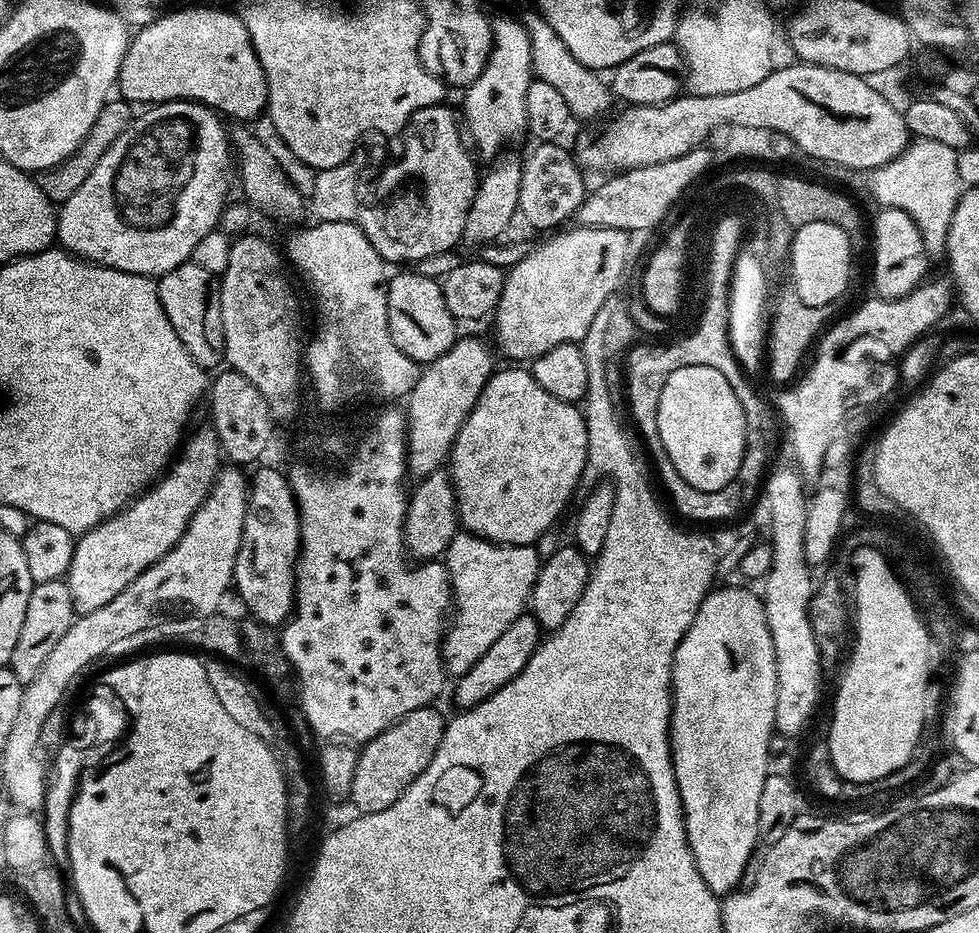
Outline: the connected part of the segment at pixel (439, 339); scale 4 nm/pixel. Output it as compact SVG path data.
M414 270L401 276L393 275L388 281L388 325L394 346L421 366L446 354L458 339L458 321L446 310L446 298L440 289L441 281L431 280Z

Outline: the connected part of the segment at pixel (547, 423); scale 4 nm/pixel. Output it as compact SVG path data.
M508 366L512 368L504 368L493 371L492 377L486 382L486 386L482 390L482 394L478 398L478 402L470 410L470 414L466 418L466 422L462 422L462 426L456 435L456 441L452 443L452 451L450 453L450 475L452 485L456 488L456 503L458 505L458 520L467 531L474 536L480 536L483 540L492 540L496 544L530 544L535 545L536 539L559 518L564 512L564 507L568 504L568 499L576 492L576 483L580 480L580 475L584 472L584 464L589 463L588 443L586 442L586 422L584 421L584 413L575 403L559 400L554 398L554 394L546 394L546 390L542 390L542 386L538 386L538 382L533 378L531 371L524 366Z

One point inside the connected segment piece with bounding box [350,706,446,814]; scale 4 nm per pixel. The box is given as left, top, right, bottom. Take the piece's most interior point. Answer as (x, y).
(386, 766)

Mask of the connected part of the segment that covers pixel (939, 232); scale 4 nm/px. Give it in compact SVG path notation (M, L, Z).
M929 139L909 143L904 152L888 164L873 169L872 192L879 207L902 209L910 214L926 244L947 241L949 222L960 199L962 185L958 178L957 151Z

